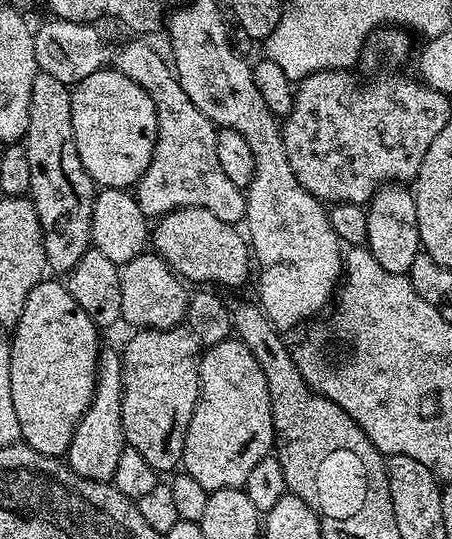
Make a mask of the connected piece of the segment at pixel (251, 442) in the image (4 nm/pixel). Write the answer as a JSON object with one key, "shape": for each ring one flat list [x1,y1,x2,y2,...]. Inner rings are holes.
{"shape":[[230,337,210,346,201,357,201,392,187,429,183,445,181,463,184,474,195,477,199,485,207,492,227,489,228,487,244,488,251,469,263,461,265,455,274,450,273,418,271,417,271,397,267,393,267,377,255,359,255,353,247,349,241,339]]}

